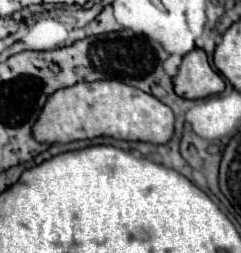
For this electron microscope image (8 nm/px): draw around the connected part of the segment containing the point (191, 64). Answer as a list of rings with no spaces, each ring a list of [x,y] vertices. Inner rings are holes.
[[[193,49],[183,57],[179,73],[173,77],[175,93],[183,99],[203,99],[225,89],[225,83],[207,61],[205,51]]]

